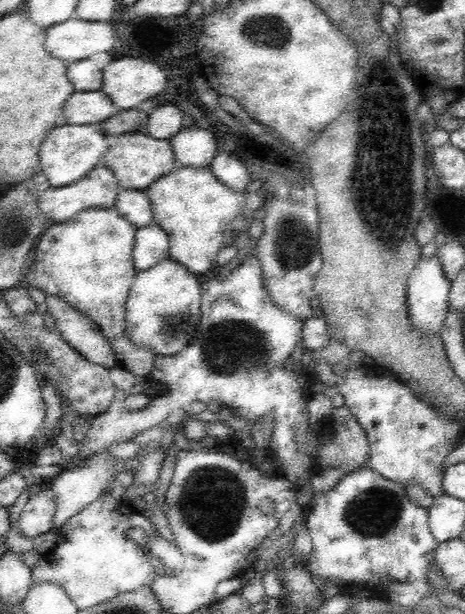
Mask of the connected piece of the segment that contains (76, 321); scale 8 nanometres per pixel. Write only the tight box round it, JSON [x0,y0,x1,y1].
[45,296,116,369]

